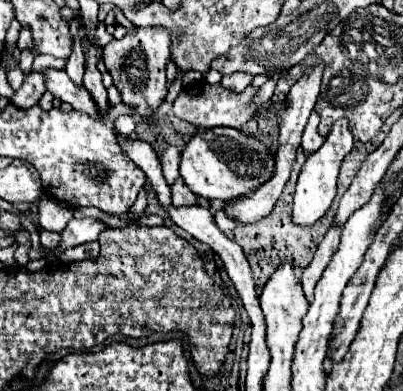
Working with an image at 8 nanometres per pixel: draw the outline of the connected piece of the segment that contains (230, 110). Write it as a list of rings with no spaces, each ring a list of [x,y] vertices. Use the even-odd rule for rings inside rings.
[[[220,83],[209,85],[209,93],[201,93],[199,87],[191,87],[177,95],[173,101],[173,113],[195,127],[235,127],[243,131],[243,127],[257,115],[257,105],[253,103],[255,93],[257,89],[253,85],[249,85],[243,93],[231,93],[229,89],[223,89]],[[212,90],[217,93],[210,93]]]

